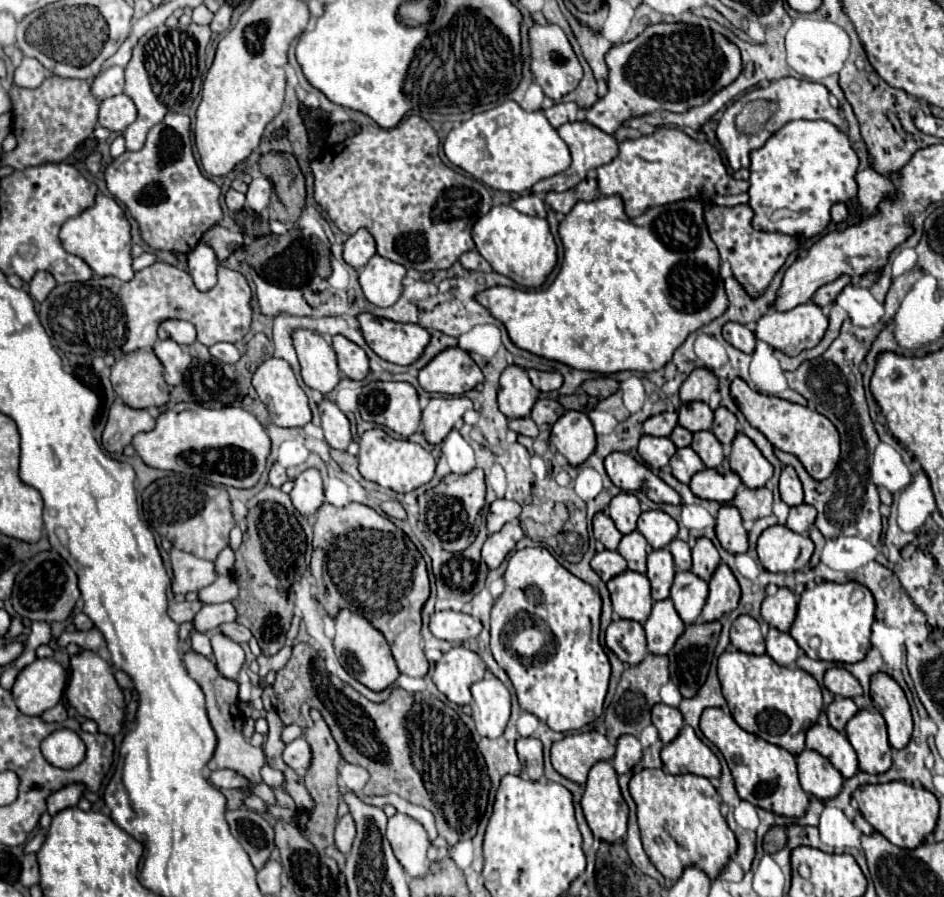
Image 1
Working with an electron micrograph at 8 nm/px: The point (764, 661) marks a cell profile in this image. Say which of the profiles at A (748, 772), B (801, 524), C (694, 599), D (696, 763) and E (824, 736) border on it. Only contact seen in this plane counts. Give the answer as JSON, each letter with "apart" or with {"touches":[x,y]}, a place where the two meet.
{"A":{"touches":[758,735]},"B":"apart","C":"apart","D":"apart","E":{"touches":[805,733]}}

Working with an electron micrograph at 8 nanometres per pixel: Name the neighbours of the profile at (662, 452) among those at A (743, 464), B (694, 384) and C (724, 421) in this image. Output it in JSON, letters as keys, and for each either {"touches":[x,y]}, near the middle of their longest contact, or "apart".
{"A":"apart","B":"apart","C":"apart"}

